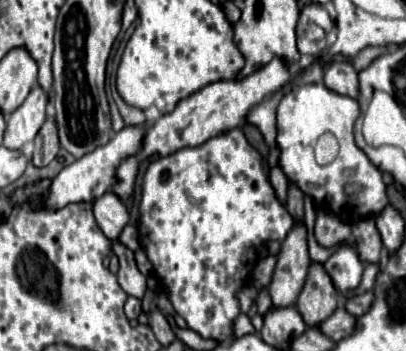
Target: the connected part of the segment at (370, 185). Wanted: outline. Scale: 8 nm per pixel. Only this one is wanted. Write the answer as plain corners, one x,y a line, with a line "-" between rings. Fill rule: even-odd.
304,84
298,90
288,92
278,104
278,166
284,170
288,182
310,196
314,204
318,204
326,212
332,212
336,218
348,224
378,216
388,204
382,172
354,144
354,122
358,120
358,116
360,106
354,98
338,96
336,92
330,92
324,84
-
326,132
336,136
340,152
334,162
318,166
314,160
314,148
318,138
-
350,182
356,182
360,186
360,192
354,198
348,196
346,190

